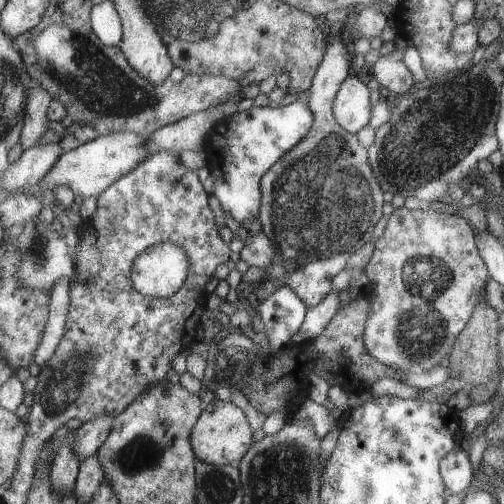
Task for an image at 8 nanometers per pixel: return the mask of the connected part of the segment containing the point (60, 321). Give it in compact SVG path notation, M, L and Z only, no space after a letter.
M67 277L59 279L50 294L52 301L49 320L46 324L42 343L39 345L34 358L34 362L41 368L50 362L63 340L68 314L70 313L71 291L71 278Z

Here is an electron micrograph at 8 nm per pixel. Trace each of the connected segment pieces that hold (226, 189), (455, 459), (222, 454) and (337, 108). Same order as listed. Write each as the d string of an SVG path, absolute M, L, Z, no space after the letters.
M295 101L283 107L257 107L233 113L219 121L204 142L207 167L215 178L213 194L224 212L246 226L260 215L262 178L271 167L295 148L313 128L314 112L310 102Z
M461 447L454 448L445 459L442 460L442 475L447 488L453 493L466 491L473 478L475 478L475 466L469 453Z
M212 400L204 406L203 414L193 429L191 440L197 461L214 465L238 465L254 443L254 428L244 409L228 401Z
M351 72L334 100L334 113L350 133L359 132L371 120L371 88Z

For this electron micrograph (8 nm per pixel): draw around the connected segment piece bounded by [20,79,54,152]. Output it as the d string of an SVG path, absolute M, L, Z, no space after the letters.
M33 79L28 92L26 102L26 114L24 116L24 129L20 140L23 152L39 145L41 136L47 132L50 120L50 104L54 97L37 80Z

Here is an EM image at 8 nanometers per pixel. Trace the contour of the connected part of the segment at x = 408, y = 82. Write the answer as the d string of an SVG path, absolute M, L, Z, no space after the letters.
M393 50L380 56L372 66L374 78L381 85L387 87L393 97L409 94L409 88L414 83L411 70L403 62L404 50Z

